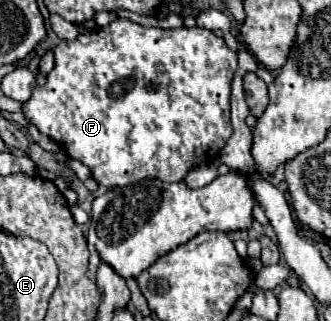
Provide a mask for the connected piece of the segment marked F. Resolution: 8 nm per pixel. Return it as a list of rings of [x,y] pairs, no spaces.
[[[119,18],[111,22],[105,28],[99,28],[93,34],[79,34],[75,40],[61,40],[57,48],[53,50],[55,54],[55,66],[47,74],[47,82],[43,86],[35,86],[35,92],[31,94],[31,100],[23,102],[23,116],[27,122],[37,126],[37,130],[49,138],[53,138],[71,158],[87,164],[93,172],[93,178],[107,186],[127,186],[145,178],[159,178],[167,182],[181,182],[185,174],[197,166],[197,164],[209,164],[213,162],[227,140],[231,138],[231,118],[229,118],[229,98],[231,98],[231,82],[237,70],[237,54],[227,48],[223,38],[215,36],[211,30],[205,28],[179,28],[179,30],[163,30],[163,28],[145,28],[139,26],[131,20]]]

